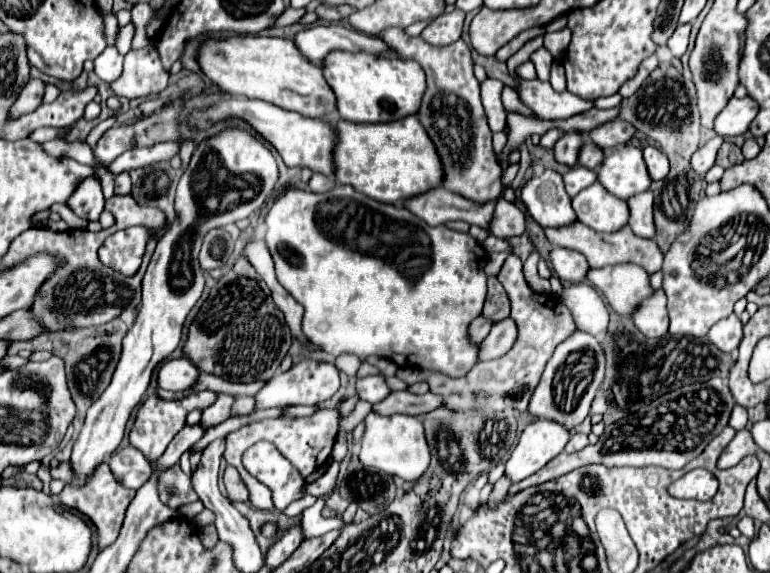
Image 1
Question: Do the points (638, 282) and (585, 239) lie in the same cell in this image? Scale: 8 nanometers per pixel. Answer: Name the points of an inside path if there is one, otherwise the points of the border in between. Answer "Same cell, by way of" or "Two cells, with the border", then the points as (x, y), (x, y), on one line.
Two cells, with the border (589, 269), (598, 269), (603, 268), (604, 266), (632, 263), (638, 266), (642, 266), (642, 268), (646, 270), (647, 275), (650, 275)

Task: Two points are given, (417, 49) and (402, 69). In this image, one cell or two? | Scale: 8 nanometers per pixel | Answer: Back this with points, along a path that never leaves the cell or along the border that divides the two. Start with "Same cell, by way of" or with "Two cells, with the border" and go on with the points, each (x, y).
Two cells, with the border (396, 55), (403, 59), (414, 60), (424, 69), (427, 88), (426, 93), (423, 95), (422, 105), (419, 105), (418, 114), (416, 115)

